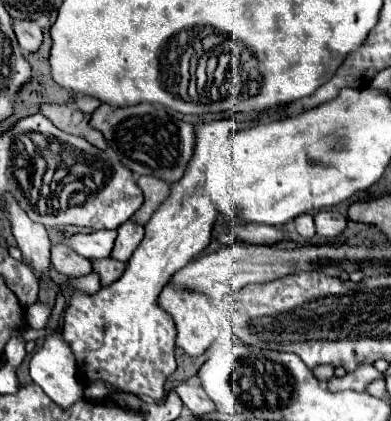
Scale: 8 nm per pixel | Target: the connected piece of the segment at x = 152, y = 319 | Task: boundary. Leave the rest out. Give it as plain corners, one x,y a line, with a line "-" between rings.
223,118
223,120
209,122
209,124
195,124
195,148
193,148
193,156
191,156
191,160
189,160
189,166
187,166
185,174
181,176
181,180
177,180
177,182
171,184
169,196
161,202
161,206
157,208
157,212
155,212
155,214
151,216
151,220
147,222
147,226
145,226
145,238
143,238
143,242
137,246
137,250
133,252
133,256
129,258
129,262
127,262
127,272
123,272
123,276
121,276
115,284
103,286
103,288
101,288
99,292
95,292
95,294
85,294
85,292
81,292
81,290
73,290
73,292
71,292
69,306
67,306
65,316
63,316
63,338
69,342
69,346
71,346
73,354
75,354
75,358
77,358
79,380
81,380
81,382
89,384
89,382
105,380
105,382
115,384
117,388
121,388
121,390
125,390
125,392
131,392
131,394
135,394
135,396
151,396
153,400
161,400
161,398
165,396
165,382
167,382
167,378
169,378
169,376
175,372
175,368
177,368
177,362
175,362
175,336
177,336
177,332
175,332
175,322
171,320
171,316
167,316
167,312
163,312
163,308
159,308
159,294
161,294
163,286
171,280
171,276
173,276
179,268
183,268
183,264
187,264
193,256
197,256
203,248
207,248
207,244
211,242
213,227
219,220
224,220
229,223
233,217
237,217
231,216
231,218
223,218
223,216
221,216
221,212
215,208
213,196
211,196
211,192
207,192
205,184
211,182
211,184
215,186
215,158
219,156
221,148
225,146
227,136
231,136
231,134
235,134
235,132
239,132
239,130
243,130
243,128
247,128
249,124
251,124
251,122
239,122
239,120
235,120
235,118

